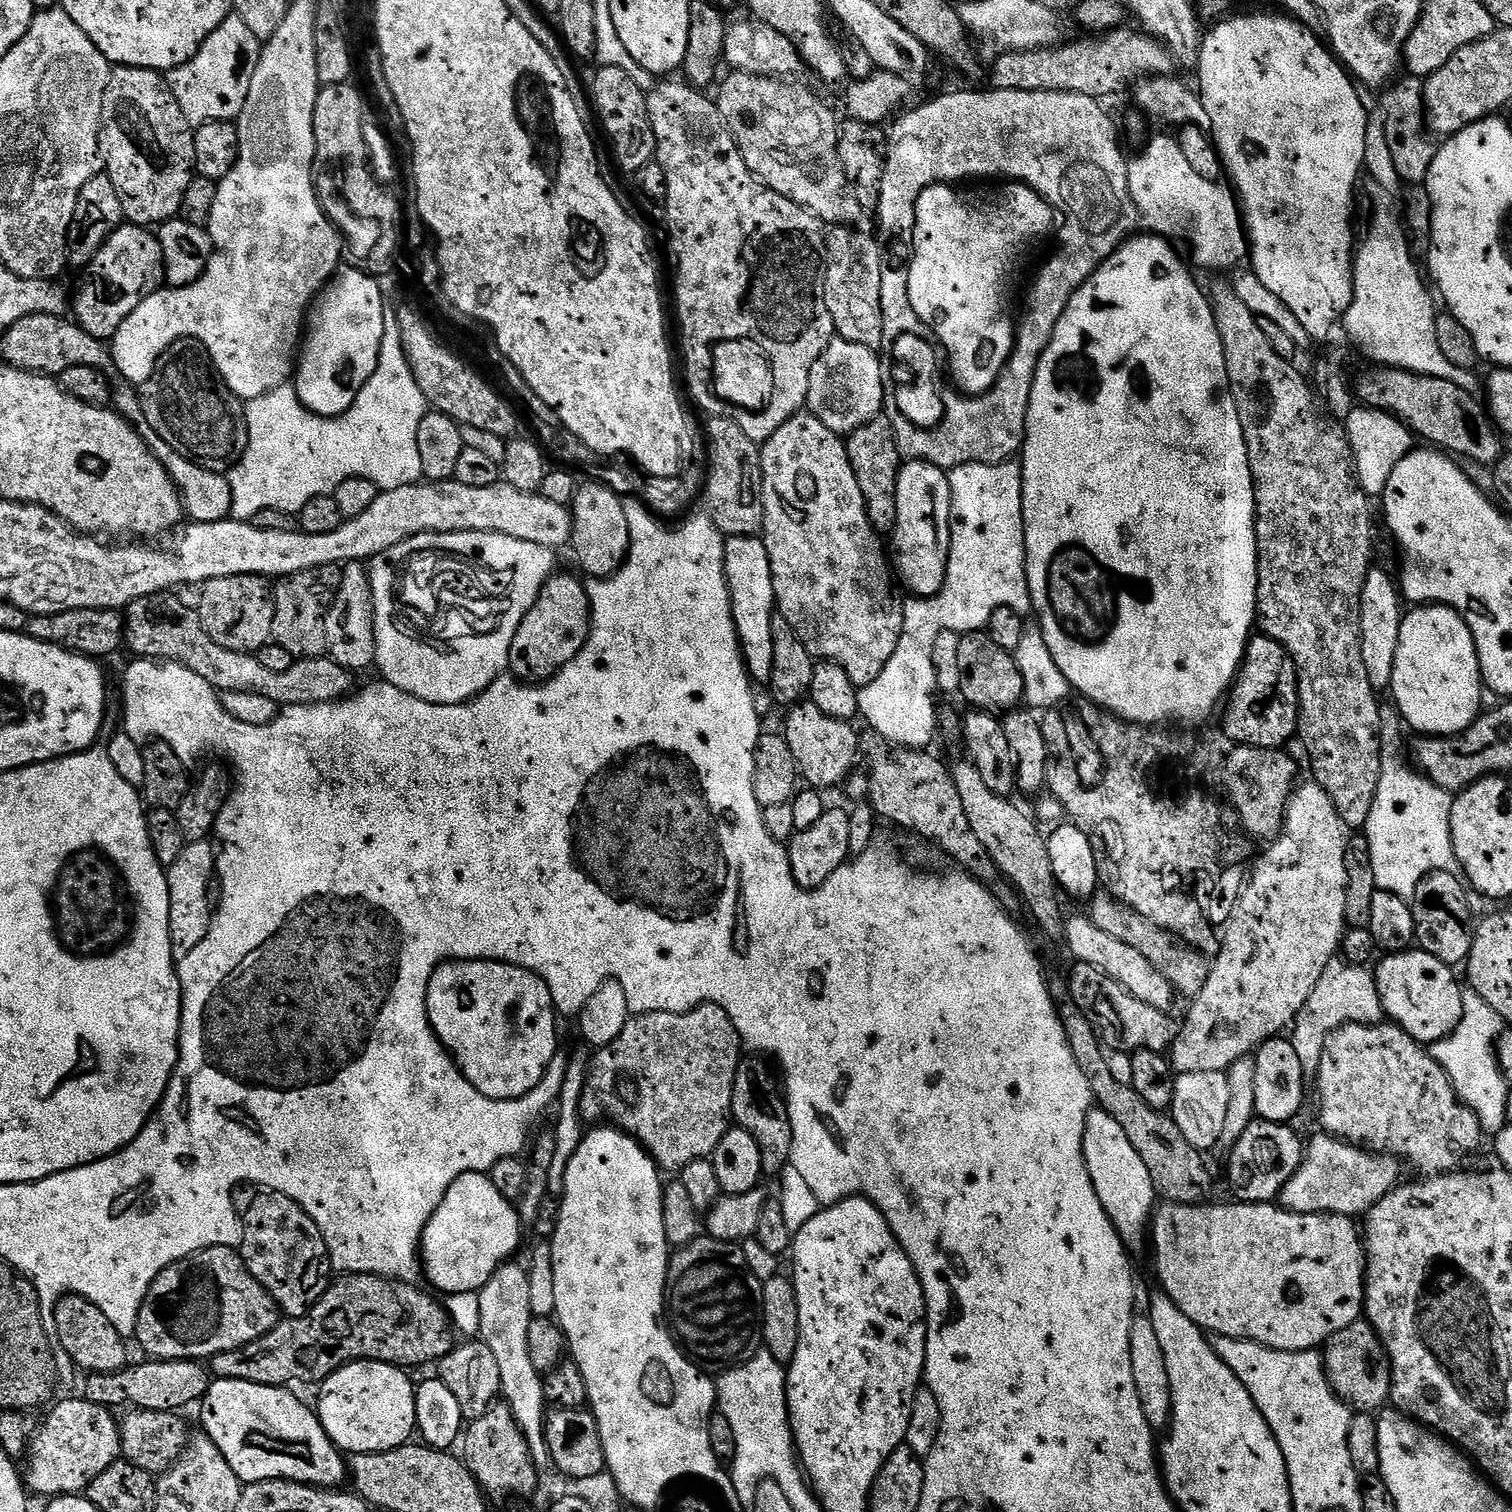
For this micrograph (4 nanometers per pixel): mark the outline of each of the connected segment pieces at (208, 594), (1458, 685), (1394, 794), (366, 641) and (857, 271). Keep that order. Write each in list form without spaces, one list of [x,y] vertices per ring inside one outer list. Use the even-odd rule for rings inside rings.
[[[238,574],[230,578],[214,578],[202,585],[204,597],[198,603],[200,621],[218,642],[218,646],[226,646],[226,650],[235,652],[259,653],[272,640],[274,626],[274,595],[273,585],[267,576],[247,576]]]
[[[1443,604],[1413,607],[1398,634],[1390,689],[1401,718],[1416,734],[1456,736],[1481,715],[1480,692],[1480,659],[1468,623]]]
[[[1388,742],[1381,743],[1382,774],[1378,778],[1378,794],[1374,794],[1374,810],[1370,810],[1370,818],[1362,832],[1368,837],[1368,856],[1374,870],[1377,889],[1381,892],[1398,894],[1398,898],[1410,902],[1414,898],[1414,890],[1418,882],[1422,882],[1426,874],[1449,872],[1460,876],[1461,871],[1450,838],[1450,810],[1454,799],[1453,793],[1442,790],[1438,785],[1423,779],[1405,757],[1404,760],[1394,745]]]
[[[363,563],[346,564],[342,568],[342,582],[326,618],[327,655],[353,674],[376,663],[376,631],[369,569]]]
[[[836,226],[826,236],[826,271],[823,273],[826,310],[834,318],[836,336],[879,349],[886,340],[882,322],[882,270],[886,256],[875,235],[856,226]]]

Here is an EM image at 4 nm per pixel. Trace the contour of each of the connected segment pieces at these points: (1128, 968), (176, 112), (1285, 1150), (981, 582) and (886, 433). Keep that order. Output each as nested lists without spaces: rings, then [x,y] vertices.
[[[1069,915],[1064,925],[1062,940],[1063,943],[1068,943],[1073,961],[1089,964],[1102,970],[1107,976],[1114,978],[1114,982],[1118,982],[1126,990],[1130,990],[1130,994],[1134,994],[1134,998],[1142,998],[1142,1002],[1146,1002],[1146,1006],[1154,1006],[1163,1012],[1171,1009],[1174,993],[1170,982],[1166,982],[1166,978],[1162,978],[1159,970],[1150,966],[1150,962],[1146,962],[1144,955],[1138,954],[1138,950],[1134,950],[1134,946],[1126,946],[1126,942],[1118,942],[1118,938],[1110,938],[1110,934],[1106,934],[1106,930],[1098,930],[1098,926],[1094,926],[1094,922],[1087,915]]]
[[[113,67],[106,94],[102,98],[100,154],[104,158],[106,174],[110,182],[114,182],[114,190],[118,190],[118,202],[122,202],[127,223],[159,226],[165,220],[180,216],[182,198],[186,198],[186,186],[190,186],[196,171],[194,126],[186,114],[182,114],[182,106],[178,106],[178,98],[174,98],[172,87],[157,69]]]
[[[1259,1118],[1252,1120],[1250,1126],[1242,1130],[1242,1138],[1238,1138],[1238,1142],[1230,1148],[1235,1199],[1242,1204],[1266,1204],[1275,1201],[1286,1182],[1290,1182],[1292,1175],[1300,1168],[1305,1147],[1305,1141],[1300,1141],[1299,1134],[1292,1126]]]
[[[1010,459],[1003,464],[963,464],[948,472],[948,481],[952,495],[952,541],[942,590],[936,596],[904,600],[902,638],[898,650],[894,650],[894,658],[886,662],[886,670],[882,670],[870,686],[859,689],[860,716],[868,719],[867,727],[898,748],[924,750],[938,735],[938,685],[934,666],[934,642],[938,634],[949,630],[987,629],[990,614],[999,608],[1009,607],[1021,614],[1032,612],[1032,595],[1024,569],[1022,470],[1019,463]]]
[[[881,414],[851,432],[846,443],[850,466],[854,466],[854,478],[858,478],[858,486],[866,502],[866,514],[874,530],[881,534],[895,533],[898,522],[898,474],[902,457],[894,438],[894,426],[890,426],[887,415]]]

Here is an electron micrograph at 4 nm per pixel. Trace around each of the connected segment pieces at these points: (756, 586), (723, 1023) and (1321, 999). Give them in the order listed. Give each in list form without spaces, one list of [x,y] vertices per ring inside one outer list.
[[[760,536],[727,537],[724,542],[724,573],[732,595],[732,613],[736,634],[740,637],[744,667],[757,685],[767,686],[774,670],[772,618],[777,607],[776,591],[772,585],[772,563],[763,539]]]
[[[700,1004],[678,1014],[641,1011],[639,1015],[628,1019],[622,1034],[610,1046],[595,1049],[579,1112],[585,1121],[607,1122],[633,1136],[655,1160],[657,1168],[679,1174],[690,1162],[709,1159],[728,1133],[742,1041],[734,1022],[730,1022],[730,1014],[717,1004]]]
[[[1340,958],[1330,961],[1305,1006],[1302,1006],[1292,1023],[1290,1039],[1297,1051],[1298,1060],[1302,1063],[1304,1078],[1316,1078],[1326,1038],[1334,1029],[1348,1024],[1380,1024],[1384,1019],[1384,1008],[1381,1006],[1375,975],[1367,967],[1352,965]]]

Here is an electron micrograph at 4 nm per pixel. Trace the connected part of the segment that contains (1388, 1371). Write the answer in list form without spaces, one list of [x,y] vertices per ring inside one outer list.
[[[1361,1318],[1350,1326],[1346,1326],[1346,1330],[1338,1330],[1338,1334],[1334,1334],[1328,1339],[1328,1343],[1323,1345],[1322,1355],[1324,1369],[1333,1392],[1349,1408],[1360,1414],[1376,1414],[1389,1403],[1392,1394],[1392,1361],[1389,1360],[1388,1353],[1384,1350],[1379,1334],[1372,1329],[1367,1319]]]

